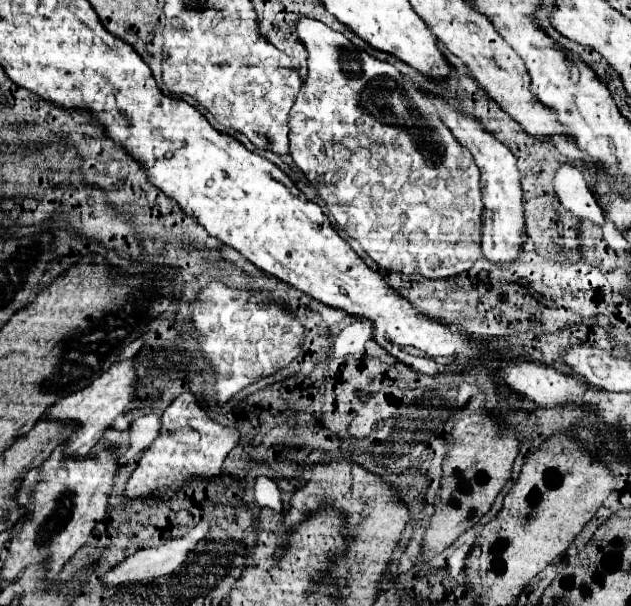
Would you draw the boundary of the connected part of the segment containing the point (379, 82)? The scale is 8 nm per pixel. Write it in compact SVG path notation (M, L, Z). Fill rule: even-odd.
M303 17L297 21L297 35L301 45L307 51L307 77L297 95L297 101L289 113L289 155L295 165L305 173L309 183L317 189L323 199L329 215L337 221L337 225L353 239L361 243L365 253L381 265L385 271L397 271L405 275L421 275L427 279L447 279L455 277L473 267L473 263L481 257L481 191L479 191L479 171L469 155L469 149L457 143L455 135L441 123L441 119L427 111L421 103L421 95L413 95L413 83L407 81L391 63L373 57L371 53L355 47L343 33L333 31L325 23Z

